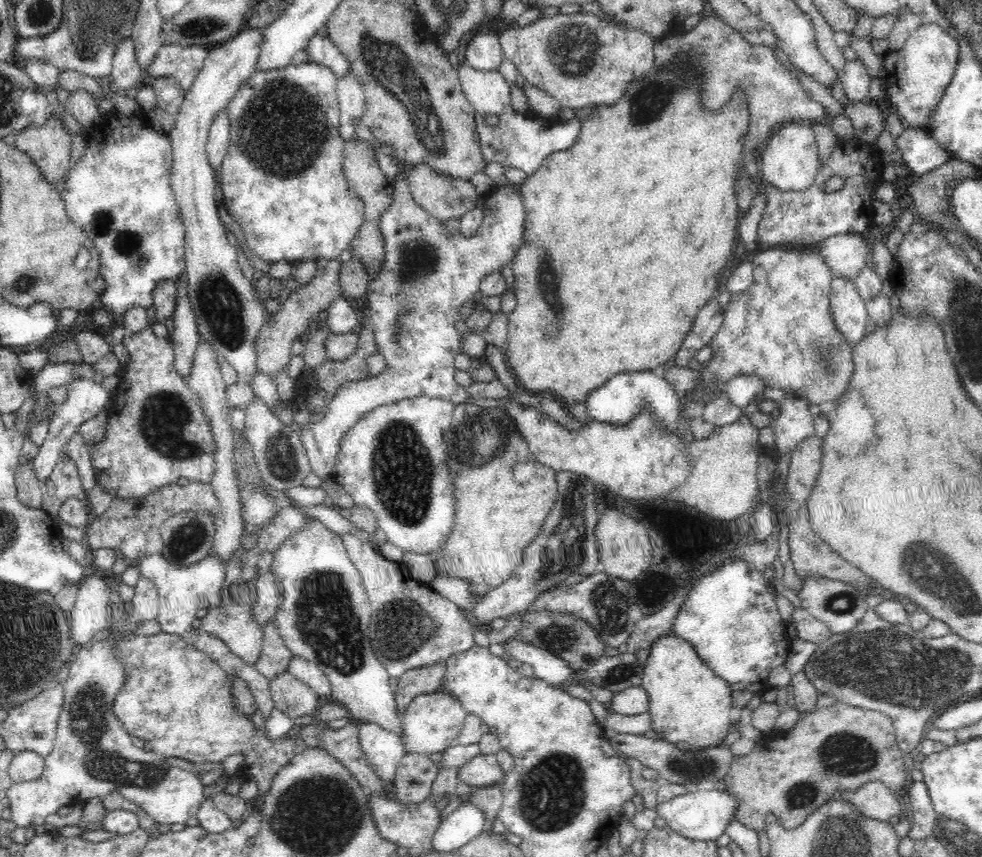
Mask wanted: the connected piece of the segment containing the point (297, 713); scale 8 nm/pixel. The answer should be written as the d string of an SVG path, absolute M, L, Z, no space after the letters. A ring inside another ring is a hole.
M288 672L271 678L269 687L274 706L292 719L310 715L320 701L320 695Z

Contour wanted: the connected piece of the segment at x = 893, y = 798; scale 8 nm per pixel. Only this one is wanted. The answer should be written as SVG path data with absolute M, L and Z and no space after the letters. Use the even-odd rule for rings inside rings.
M880 781L863 784L853 792L853 796L850 799L850 802L856 807L856 810L860 811L866 817L880 822L889 822L890 818L902 815L902 801L903 799L899 795Z

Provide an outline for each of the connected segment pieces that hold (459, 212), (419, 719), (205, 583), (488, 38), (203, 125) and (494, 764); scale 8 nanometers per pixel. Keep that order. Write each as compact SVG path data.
M422 161L416 167L404 170L404 177L411 186L411 197L424 210L427 210L428 214L440 219L440 222L446 222L450 218L460 218L466 212L478 206L478 195L470 180L453 178L453 176L436 172L435 168L432 168L431 164L426 162Z
M437 690L433 693L419 694L403 712L401 746L406 753L418 753L428 757L434 753L442 753L454 744L456 736L464 726L466 715L464 705L451 693Z
M151 553L140 558L139 561L141 563L137 564L141 574L152 579L157 586L159 614L156 619L162 632L183 636L184 632L191 628L196 610L199 607L206 605L210 608L217 606L220 602L220 592L227 572L226 562L217 560L214 556L206 555L202 560L190 564L190 566L177 566L154 557Z
M476 34L465 52L467 63L482 71L498 71L504 57L498 36L494 34Z
M245 27L237 36L210 50L204 60L196 78L193 79L192 86L185 92L183 102L179 110L174 114L172 130L168 134L172 141L173 166L170 171L170 182L174 196L176 197L177 208L180 209L180 219L185 228L185 292L196 317L199 336L209 342L217 352L217 356L230 364L238 375L238 381L251 384L251 379L257 372L256 338L258 330L264 326L269 317L263 301L258 297L253 279L246 278L240 270L236 250L228 241L228 229L222 223L218 215L217 200L219 197L219 186L215 179L214 170L207 157L208 131L212 121L226 109L230 99L247 78L250 78L256 68L257 55L260 54L260 42L262 40L262 28Z
M480 754L458 770L459 782L475 787L490 787L503 782L504 774L494 754Z

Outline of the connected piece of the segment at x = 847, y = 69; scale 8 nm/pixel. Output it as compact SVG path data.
M861 60L847 61L840 75L846 98L850 102L865 102L869 100L870 78L868 69Z

